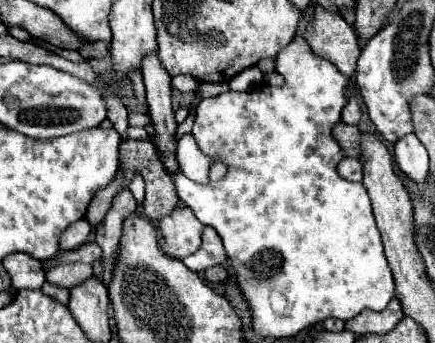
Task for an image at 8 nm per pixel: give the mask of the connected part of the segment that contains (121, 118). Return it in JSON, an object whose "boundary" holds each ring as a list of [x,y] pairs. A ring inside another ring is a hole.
{"boundary":[[[107,95],[105,103],[107,103],[107,119],[113,123],[115,131],[121,135],[121,139],[127,139],[125,131],[127,131],[129,125],[127,125],[127,109],[125,109],[125,105],[119,99],[115,99],[113,95]]]}

